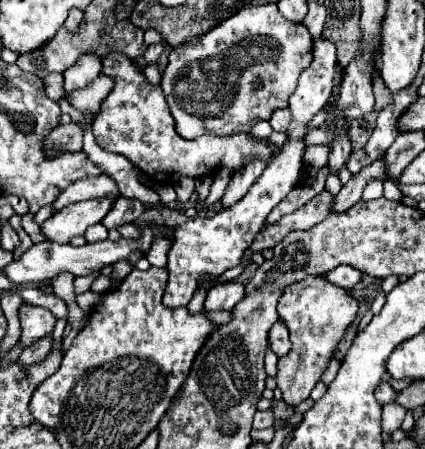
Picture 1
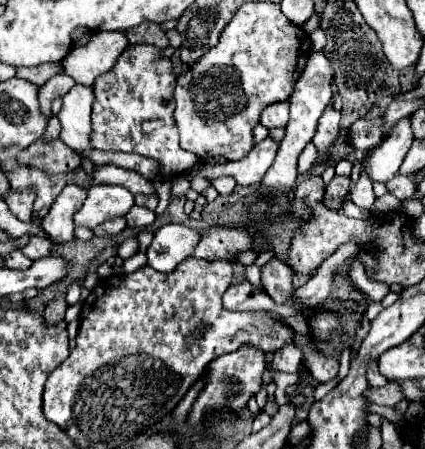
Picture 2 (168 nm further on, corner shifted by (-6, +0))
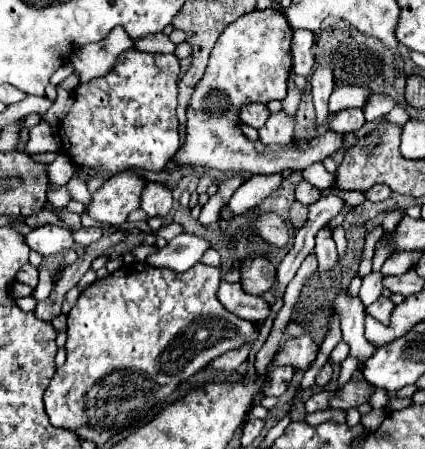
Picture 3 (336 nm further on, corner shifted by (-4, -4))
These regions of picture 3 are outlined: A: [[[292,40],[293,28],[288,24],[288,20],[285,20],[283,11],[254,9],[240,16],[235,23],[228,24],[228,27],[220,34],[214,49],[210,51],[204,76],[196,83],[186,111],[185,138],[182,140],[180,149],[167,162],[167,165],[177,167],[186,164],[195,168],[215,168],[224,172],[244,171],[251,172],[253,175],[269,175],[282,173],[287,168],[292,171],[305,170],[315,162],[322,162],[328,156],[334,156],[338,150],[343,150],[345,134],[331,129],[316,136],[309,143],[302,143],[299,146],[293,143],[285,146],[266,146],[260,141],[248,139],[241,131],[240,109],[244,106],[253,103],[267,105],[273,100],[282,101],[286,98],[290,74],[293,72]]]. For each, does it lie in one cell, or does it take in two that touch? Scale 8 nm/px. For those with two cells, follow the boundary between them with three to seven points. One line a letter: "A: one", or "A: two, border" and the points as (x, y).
A: one

